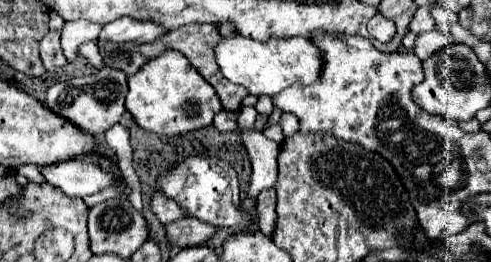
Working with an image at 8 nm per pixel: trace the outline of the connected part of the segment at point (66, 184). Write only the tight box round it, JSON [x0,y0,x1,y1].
[40,159,114,197]

